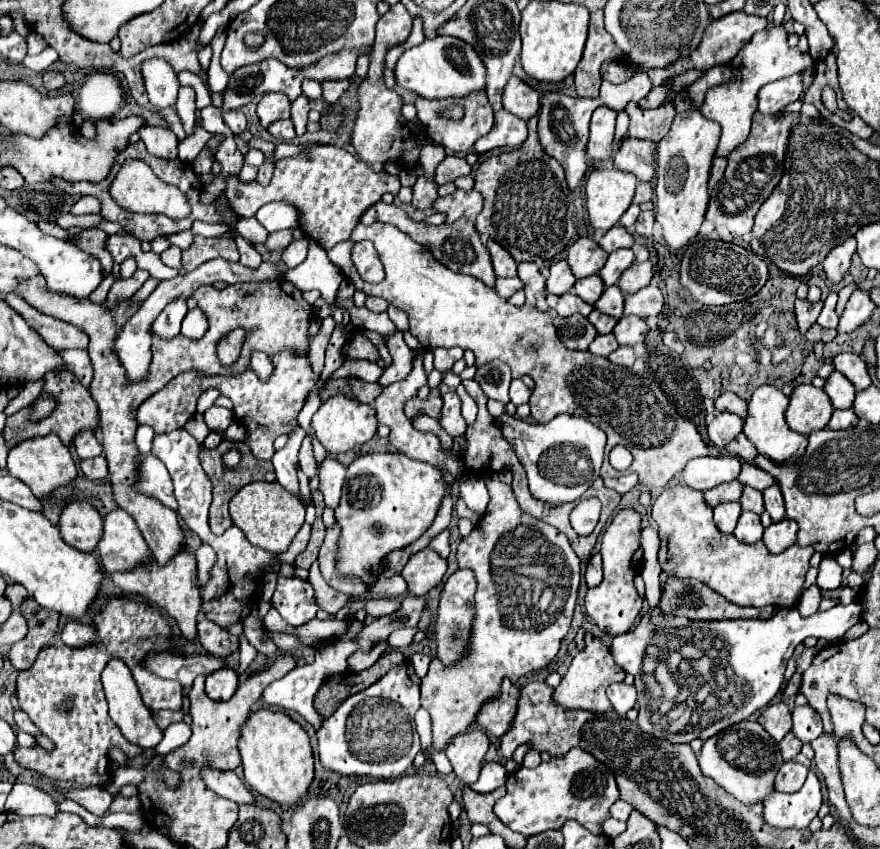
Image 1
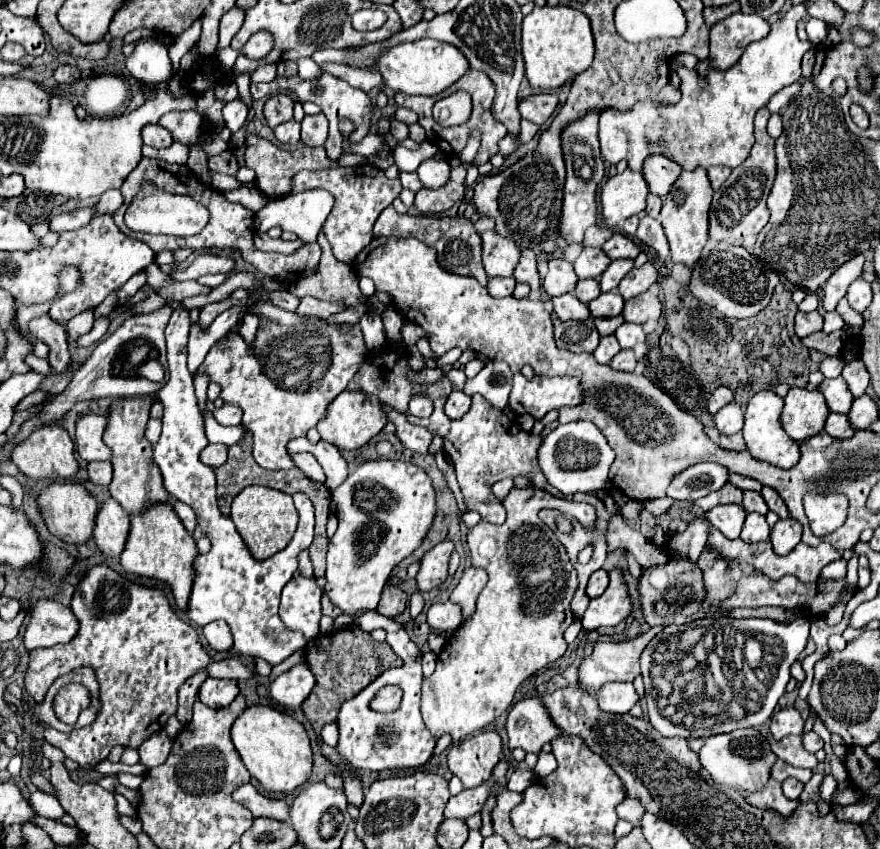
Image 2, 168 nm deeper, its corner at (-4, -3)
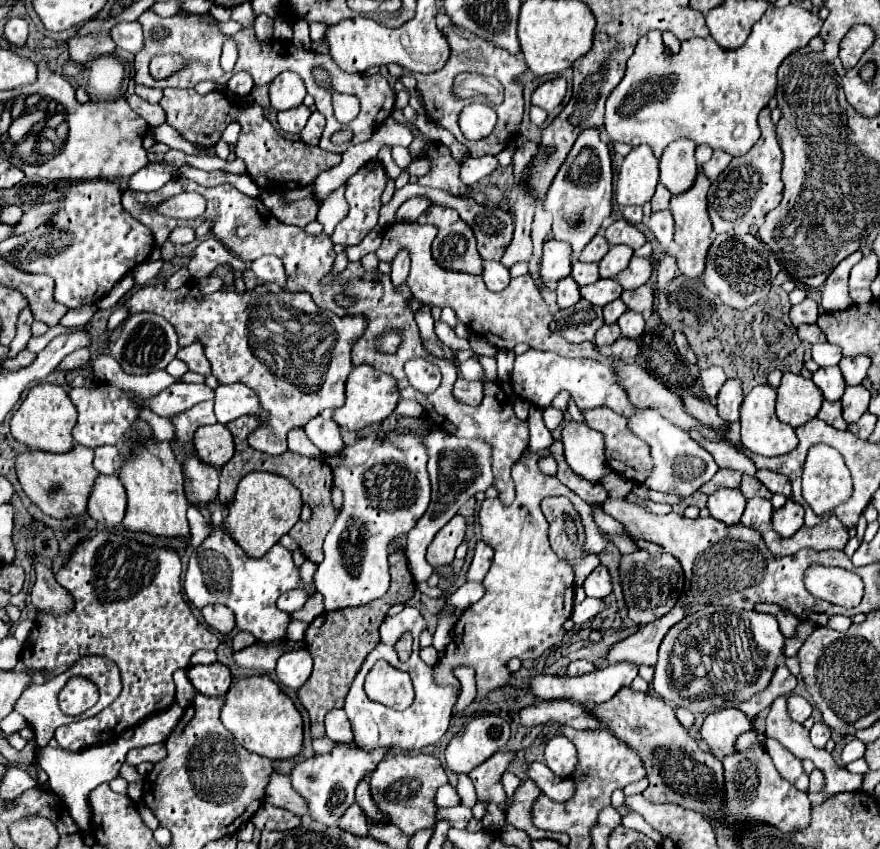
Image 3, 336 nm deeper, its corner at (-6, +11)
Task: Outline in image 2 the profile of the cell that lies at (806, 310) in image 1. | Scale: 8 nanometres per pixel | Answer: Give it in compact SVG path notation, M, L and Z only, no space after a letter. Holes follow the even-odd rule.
M798 311L796 313L796 335L800 339L808 337L810 333L816 333L820 329L822 329L822 315L818 311L812 311L812 313Z

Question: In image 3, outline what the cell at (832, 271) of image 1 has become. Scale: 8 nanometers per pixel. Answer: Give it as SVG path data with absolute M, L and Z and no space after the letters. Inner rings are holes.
M856 251L852 257L846 257L826 279L822 287L822 307L826 311L840 311L848 309L852 305L852 299L848 295L848 273L850 269L862 259L862 253Z

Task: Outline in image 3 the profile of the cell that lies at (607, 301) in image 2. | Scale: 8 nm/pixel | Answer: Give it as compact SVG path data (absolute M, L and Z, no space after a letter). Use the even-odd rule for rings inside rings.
M598 279L596 283L586 285L586 287L580 289L580 295L586 301L590 301L592 305L600 305L600 307L618 299L620 293L622 293L622 287L616 279Z

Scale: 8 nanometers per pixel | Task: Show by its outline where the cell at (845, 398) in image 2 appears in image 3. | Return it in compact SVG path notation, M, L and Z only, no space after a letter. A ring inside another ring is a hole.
M822 367L814 373L812 381L816 383L816 387L822 391L824 399L828 401L840 401L842 393L844 393L844 377L840 373L838 367Z

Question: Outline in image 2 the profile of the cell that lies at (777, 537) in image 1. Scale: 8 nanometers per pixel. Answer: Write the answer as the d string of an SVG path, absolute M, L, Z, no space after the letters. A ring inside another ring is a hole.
M788 517L788 519L780 519L770 533L770 543L774 547L776 555L788 555L798 543L800 543L800 535L802 535L802 525Z

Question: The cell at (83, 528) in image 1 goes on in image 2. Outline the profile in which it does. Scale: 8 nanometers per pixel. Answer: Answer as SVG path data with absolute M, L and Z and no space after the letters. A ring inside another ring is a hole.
M52 483L38 495L38 505L42 511L42 517L50 529L52 535L66 543L82 545L92 537L92 531L96 527L96 515L98 515L98 503L96 499L82 487L72 483Z

